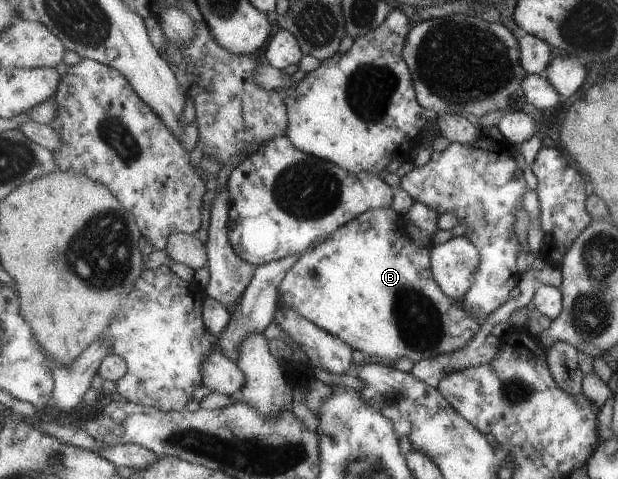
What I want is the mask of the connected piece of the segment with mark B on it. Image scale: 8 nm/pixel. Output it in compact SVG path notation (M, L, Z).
M393 208L371 209L357 216L352 221L340 226L329 238L310 246L302 257L291 267L287 276L281 281L278 288L278 306L295 309L301 316L314 322L317 326L332 332L335 336L343 339L354 350L364 353L365 358L377 355L379 358L387 358L397 362L401 358L409 358L414 363L423 359L435 358L437 355L452 353L463 348L473 336L479 332L480 320L474 317L468 310L465 310L462 301L451 298L439 286L432 271L432 249L429 245L422 245L410 237L406 224L401 219L402 215L395 212Z

